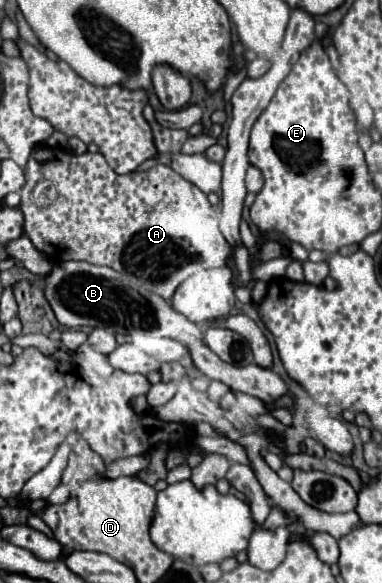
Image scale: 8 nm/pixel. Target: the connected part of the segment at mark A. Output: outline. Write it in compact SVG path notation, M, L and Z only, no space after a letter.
M42 145L32 151L24 173L26 183L20 189L24 231L34 247L52 263L74 259L92 265L106 265L118 273L132 275L144 289L170 301L178 285L192 271L224 267L232 255L232 247L220 233L218 213L210 205L206 193L168 165L154 165L148 171L118 175L100 153L86 151L74 155L70 151L54 151Z

